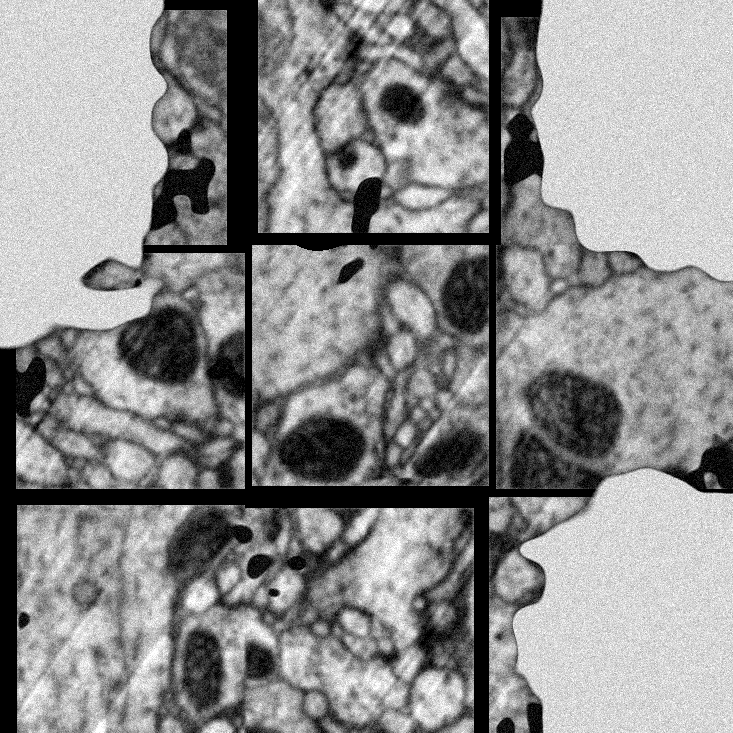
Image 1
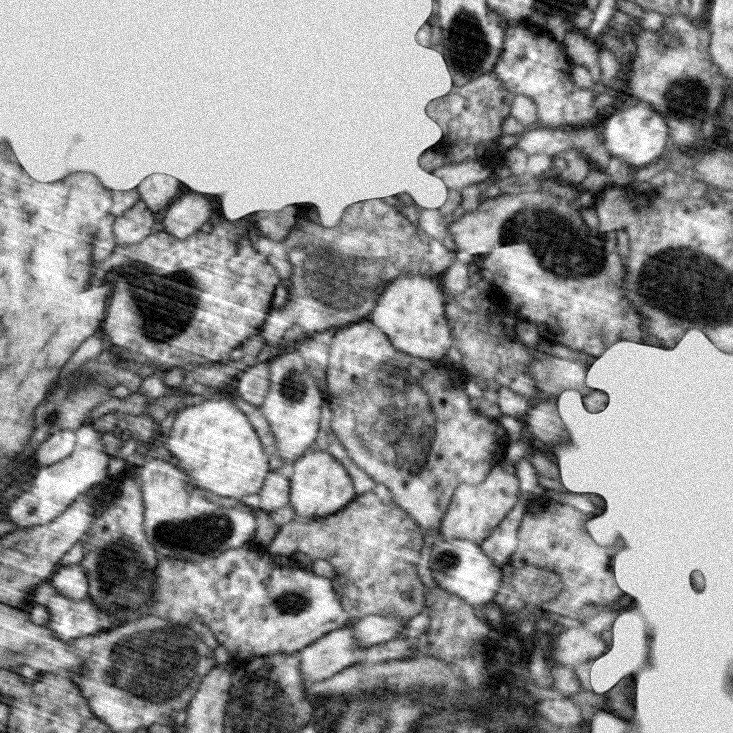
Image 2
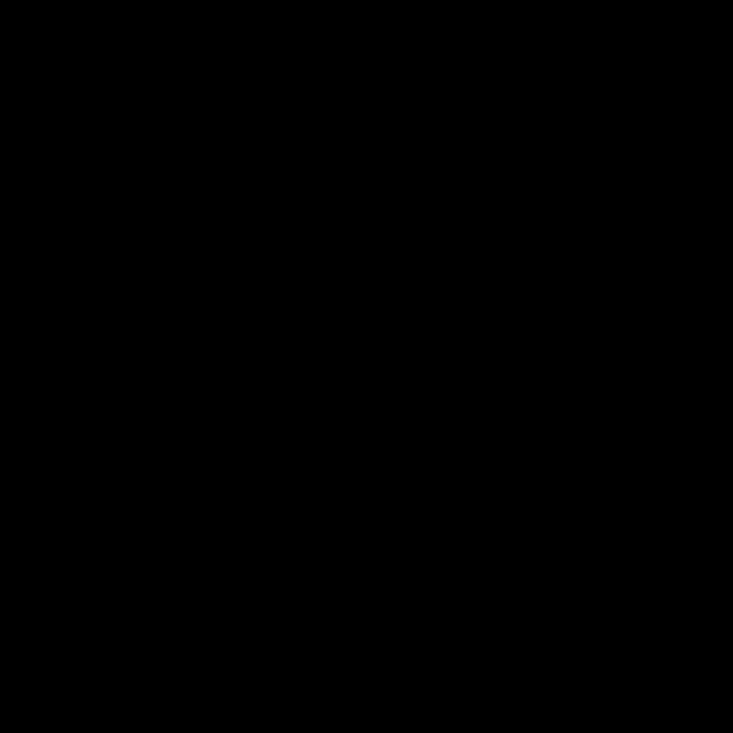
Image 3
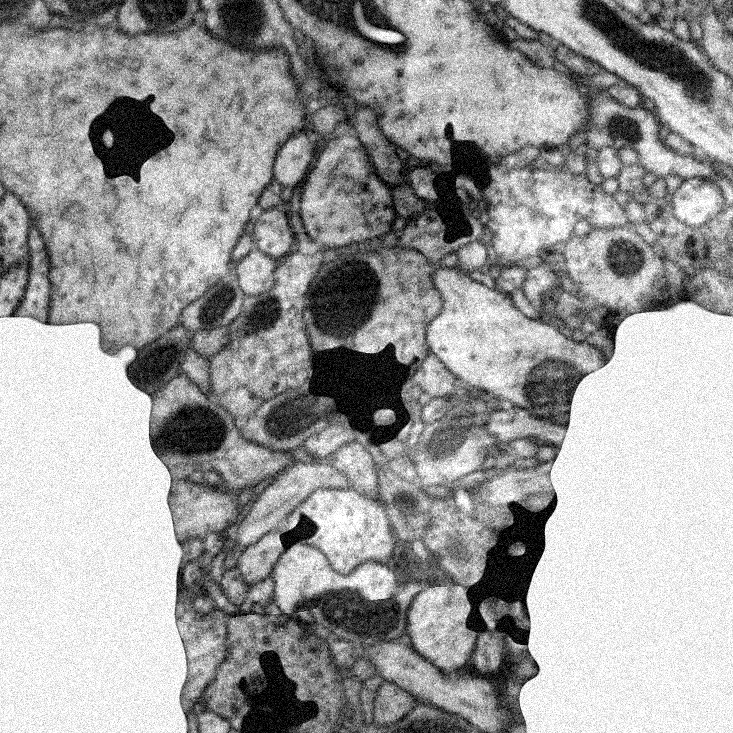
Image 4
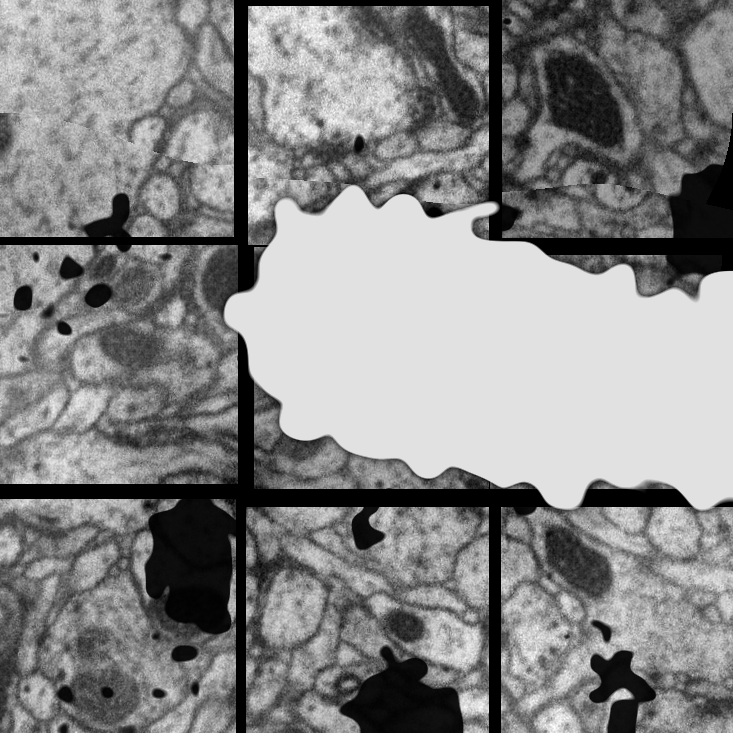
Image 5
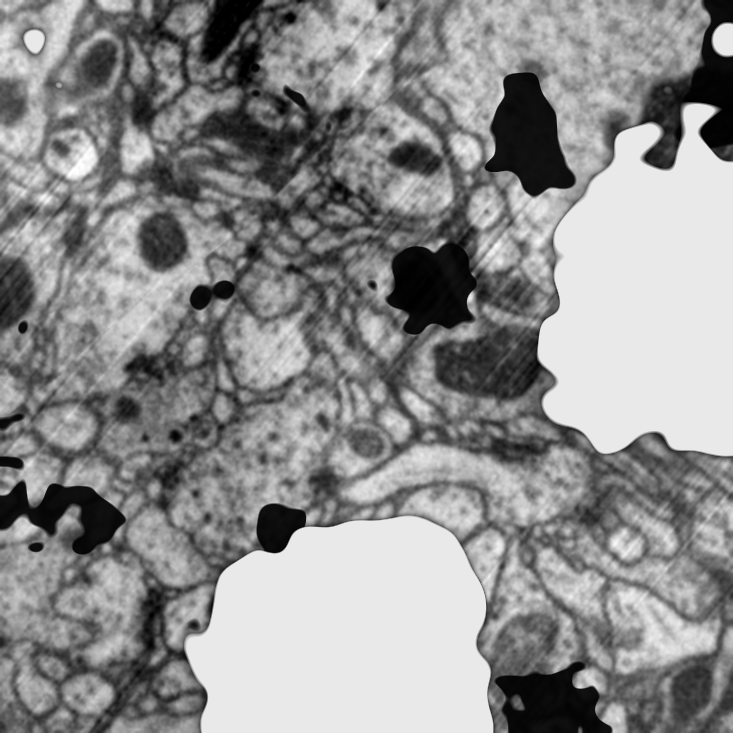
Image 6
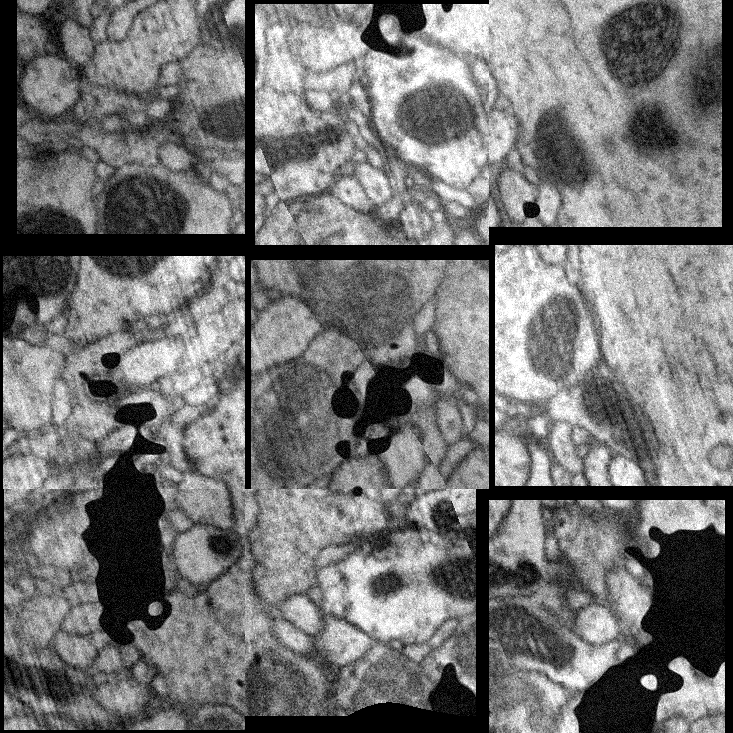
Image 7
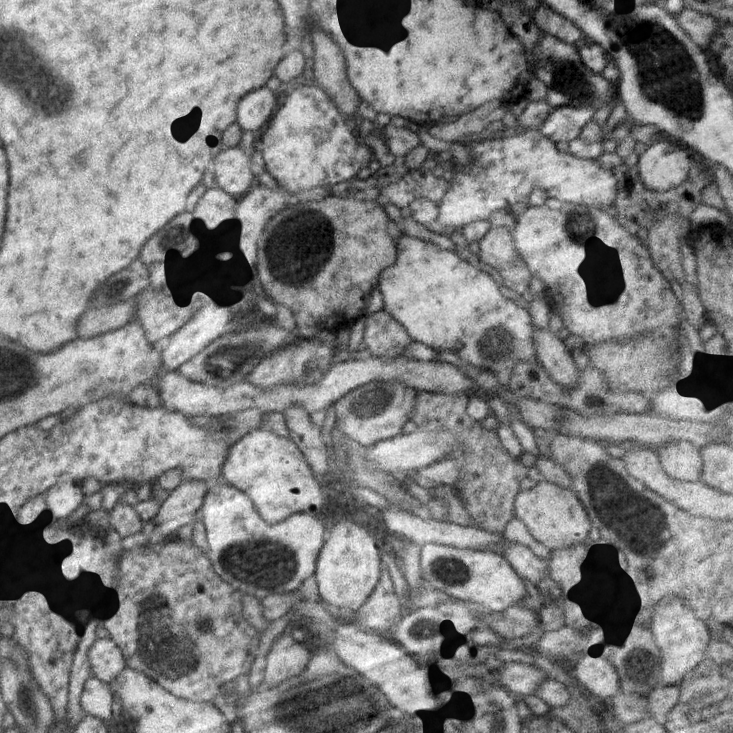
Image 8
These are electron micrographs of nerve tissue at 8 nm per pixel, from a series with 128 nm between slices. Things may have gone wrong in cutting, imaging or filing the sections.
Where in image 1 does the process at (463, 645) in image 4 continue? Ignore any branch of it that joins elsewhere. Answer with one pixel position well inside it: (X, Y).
(164, 112)

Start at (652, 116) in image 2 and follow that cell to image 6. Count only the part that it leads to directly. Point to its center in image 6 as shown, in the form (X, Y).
(70, 153)

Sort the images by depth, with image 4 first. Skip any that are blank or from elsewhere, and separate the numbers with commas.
4, 8, 5, 6, 2, 7, 1

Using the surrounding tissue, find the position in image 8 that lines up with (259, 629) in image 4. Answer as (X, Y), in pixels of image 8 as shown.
(162, 569)

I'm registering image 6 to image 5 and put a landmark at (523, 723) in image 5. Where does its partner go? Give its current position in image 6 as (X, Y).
(125, 696)

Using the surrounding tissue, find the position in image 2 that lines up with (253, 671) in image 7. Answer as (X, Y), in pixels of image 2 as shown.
(396, 698)

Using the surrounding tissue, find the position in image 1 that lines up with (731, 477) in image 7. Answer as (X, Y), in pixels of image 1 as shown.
(82, 614)

